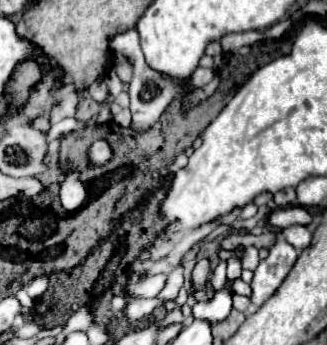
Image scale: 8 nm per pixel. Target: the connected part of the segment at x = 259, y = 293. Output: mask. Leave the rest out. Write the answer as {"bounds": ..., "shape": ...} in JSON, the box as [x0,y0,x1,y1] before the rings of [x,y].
{"bounds":[250,237,298,307],"shape":[[[278,237],[276,245],[270,249],[270,255],[262,259],[254,271],[254,277],[250,283],[252,287],[250,303],[254,307],[260,307],[266,299],[274,295],[274,291],[280,287],[288,271],[294,267],[296,257],[298,257],[296,249],[284,237]]]}

